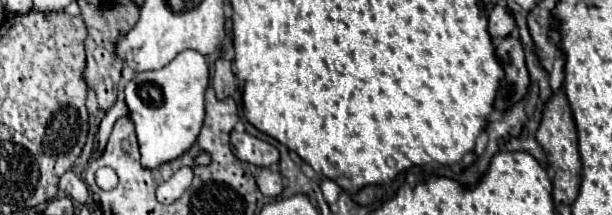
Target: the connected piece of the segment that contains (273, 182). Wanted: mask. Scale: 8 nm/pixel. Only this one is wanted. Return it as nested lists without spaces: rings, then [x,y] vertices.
[[[261,169],[257,175],[257,187],[263,195],[267,197],[277,197],[283,191],[283,183],[281,183],[281,173],[277,169]]]

